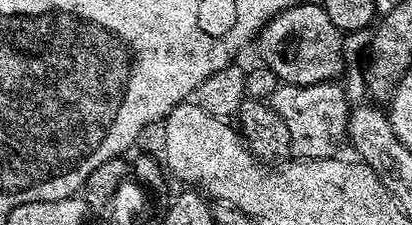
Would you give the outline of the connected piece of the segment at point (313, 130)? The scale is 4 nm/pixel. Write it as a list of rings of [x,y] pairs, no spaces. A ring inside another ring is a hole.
[[[333,80],[310,86],[281,84],[273,93],[271,105],[283,124],[287,124],[289,144],[298,159],[334,157],[338,153],[337,145],[346,141],[351,102],[337,85]]]

